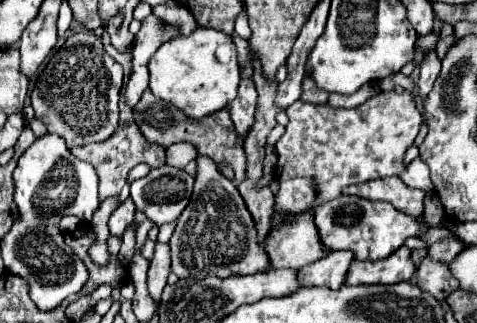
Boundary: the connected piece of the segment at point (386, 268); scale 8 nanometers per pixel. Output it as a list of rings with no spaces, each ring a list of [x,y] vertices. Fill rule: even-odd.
[[[408,246],[398,248],[390,258],[378,262],[358,262],[354,260],[346,284],[398,284],[410,280],[416,266],[412,262],[412,250]]]

